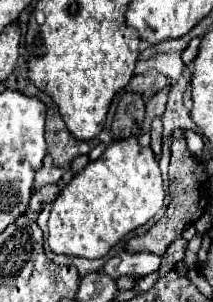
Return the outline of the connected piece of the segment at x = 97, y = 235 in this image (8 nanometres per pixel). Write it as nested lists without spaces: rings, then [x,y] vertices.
[[[134,137],[112,143],[104,155],[88,163],[54,201],[48,219],[48,247],[52,253],[100,259],[124,235],[152,219],[162,203],[164,185],[152,149],[140,147]]]

